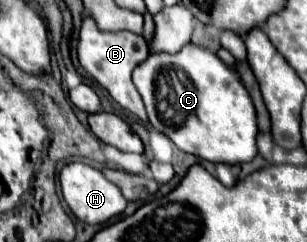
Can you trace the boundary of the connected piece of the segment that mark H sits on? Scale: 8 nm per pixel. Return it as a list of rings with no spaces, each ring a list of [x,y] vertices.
[[[81,162],[67,164],[59,174],[59,182],[61,182],[61,190],[63,190],[63,198],[65,198],[67,206],[85,224],[103,224],[125,212],[127,200],[123,198],[119,188],[115,184],[111,184],[99,170],[95,170],[87,164],[81,164]]]

